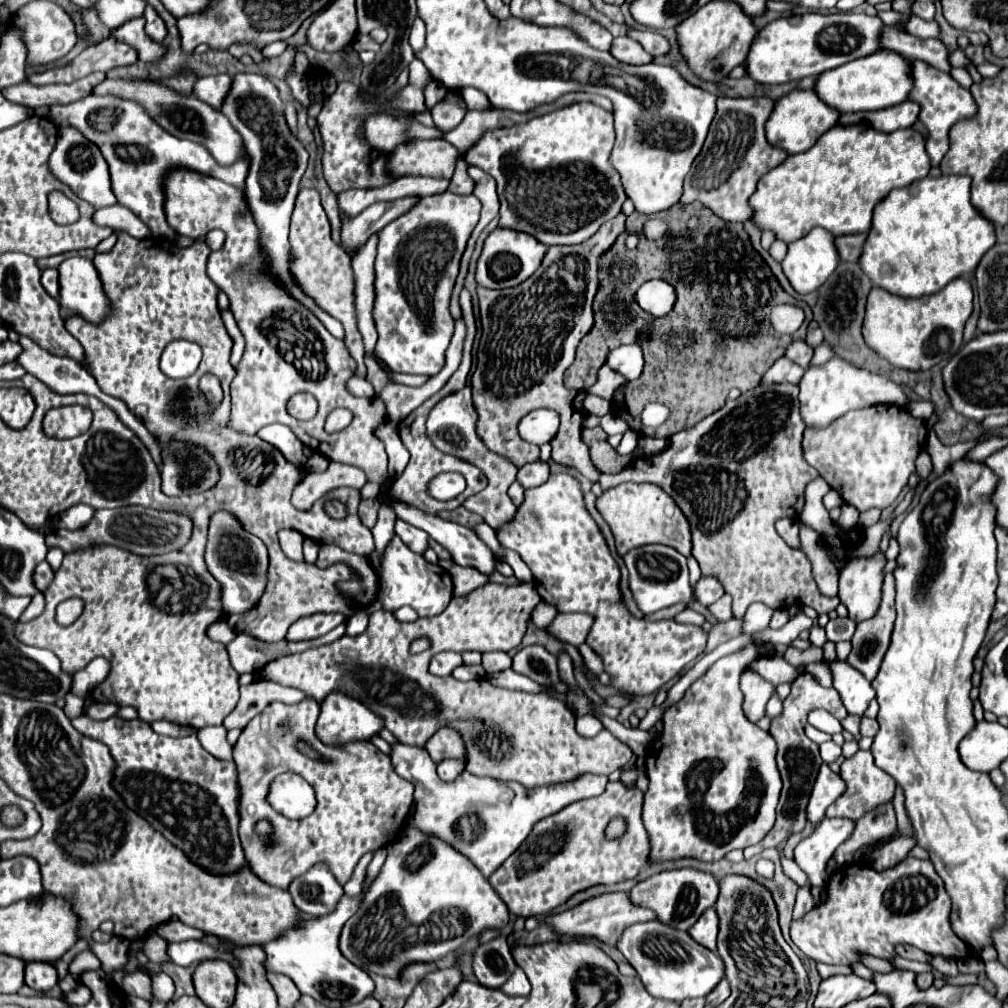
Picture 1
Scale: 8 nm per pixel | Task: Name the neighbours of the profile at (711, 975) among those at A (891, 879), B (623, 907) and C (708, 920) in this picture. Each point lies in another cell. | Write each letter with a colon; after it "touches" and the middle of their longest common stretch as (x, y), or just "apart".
A: apart
B: touches (630, 925)
C: touches (700, 943)

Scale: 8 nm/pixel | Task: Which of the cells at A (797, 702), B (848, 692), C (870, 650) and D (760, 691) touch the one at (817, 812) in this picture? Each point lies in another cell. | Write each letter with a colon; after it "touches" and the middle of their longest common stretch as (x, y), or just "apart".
A: touches (810, 791)
B: apart
C: apart
D: apart

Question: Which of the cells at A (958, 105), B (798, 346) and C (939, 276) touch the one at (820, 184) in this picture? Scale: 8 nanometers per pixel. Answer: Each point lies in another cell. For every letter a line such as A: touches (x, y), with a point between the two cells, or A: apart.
A: touches (927, 153)
B: apart
C: touches (888, 194)

